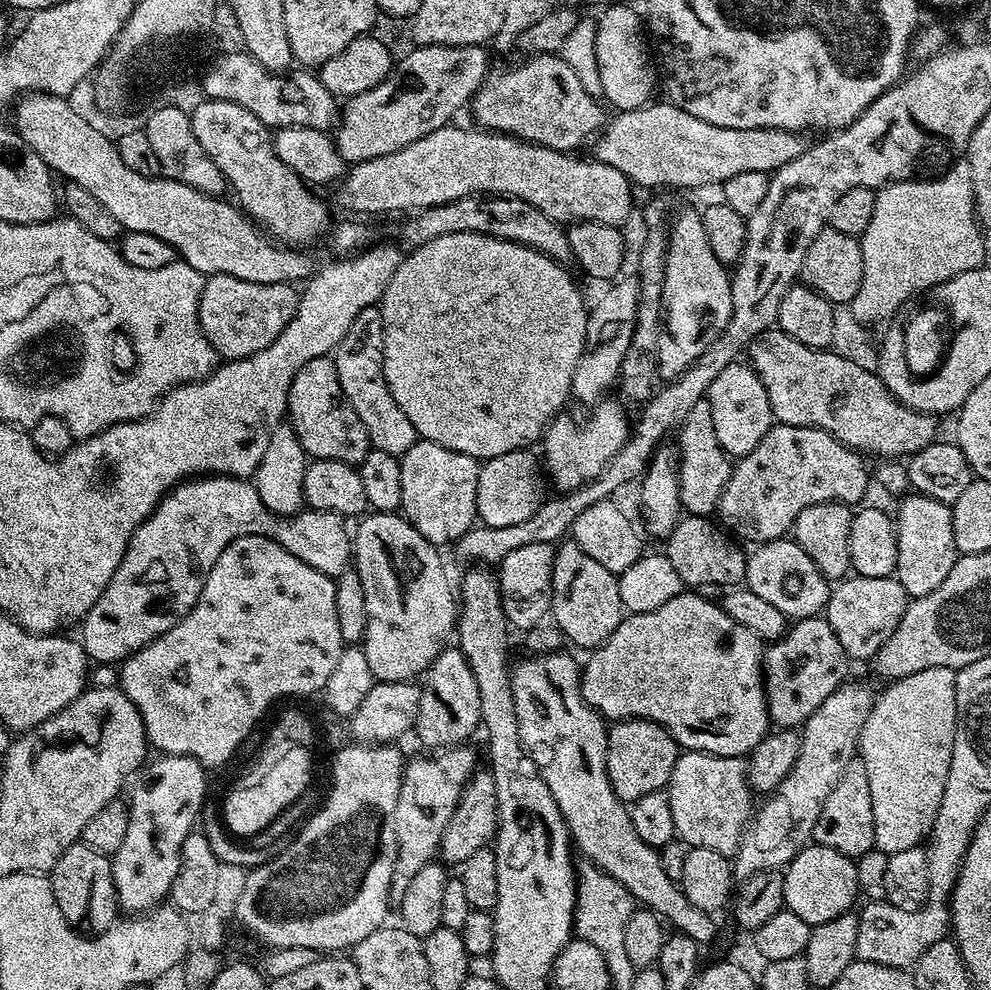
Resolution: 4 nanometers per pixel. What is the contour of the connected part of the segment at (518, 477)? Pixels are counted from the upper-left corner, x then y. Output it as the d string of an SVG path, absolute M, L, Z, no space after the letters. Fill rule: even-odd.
M519 448L510 454L502 454L481 463L476 499L476 514L480 524L514 526L517 522L530 518L530 514L540 508L546 496L546 480L542 475L541 461L538 456L536 461L534 453L535 451Z

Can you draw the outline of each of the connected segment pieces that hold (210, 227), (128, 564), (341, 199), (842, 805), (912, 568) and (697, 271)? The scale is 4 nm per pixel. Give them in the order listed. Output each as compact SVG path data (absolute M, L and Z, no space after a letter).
M25 95L14 108L15 131L27 147L33 148L48 163L57 177L65 176L65 181L82 186L82 190L90 190L90 194L94 194L94 198L98 198L98 202L102 202L102 206L118 218L124 232L154 234L154 238L162 238L162 242L176 251L179 259L194 266L194 270L203 272L205 277L230 274L246 282L287 284L296 280L307 281L313 275L314 267L307 251L286 248L273 242L235 203L227 204L220 196L205 196L203 192L163 175L143 176L138 174L138 170L130 170L130 166L122 162L122 154L118 154L113 137L99 132L78 109L72 108L70 101L63 96Z
M215 474L189 478L160 499L156 511L134 530L110 586L83 618L84 652L97 665L115 665L166 634L190 614L214 562L239 536L265 536L322 575L341 576L350 568L344 524L345 517L337 512L301 510L294 516L278 516L258 498L255 483L248 478Z
M445 126L434 130L430 134L426 134L426 138L418 138L418 142L410 142L410 146L402 146L402 150L394 150L394 154L382 154L382 158L370 158L366 162L358 162L351 165L345 171L338 187L335 189L335 191L337 190L337 202L348 212L361 212L364 216L368 216L373 212L376 216L384 216L387 212L408 212L404 214L412 214L417 210L433 208L439 204L449 204L458 198L466 198L467 196L508 196L509 198L522 198L522 202L530 202L530 206L538 206L538 210L542 210L542 214L546 214L546 218L556 220L559 224L565 226L582 220L615 224L617 226L624 226L624 223L627 222L628 215L632 212L632 191L634 191L634 185L631 180L626 178L626 174L622 174L622 170L614 170L614 166L606 166L595 158L579 160L576 157L579 155L555 152L549 148L544 148L540 144L531 144L529 140L519 140L516 136L508 136L505 132L489 132L479 126L471 126L472 128L452 127Z
M859 758L850 762L838 778L838 786L830 790L830 798L822 806L822 814L818 814L818 822L814 822L812 840L826 846L830 850L838 850L838 854L857 858L875 849L874 838L874 806L870 798L870 778L866 778L866 766Z
M919 494L905 495L899 503L900 509L894 512L898 542L898 562L894 575L902 582L908 597L925 596L944 581L946 574L950 574L958 555L952 510L949 505Z
M692 208L682 209L677 216L675 213L670 220L668 253L664 259L664 329L656 351L658 372L665 381L681 376L728 329L732 313L731 290L729 269L714 255L706 239L703 215Z

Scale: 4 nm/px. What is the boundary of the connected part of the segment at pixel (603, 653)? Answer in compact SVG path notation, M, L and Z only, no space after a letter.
M684 590L679 596L663 603L656 610L650 613L634 613L625 615L621 620L618 630L610 634L606 643L600 645L591 653L588 665L583 665L580 674L580 693L585 704L589 704L596 712L599 712L608 722L619 722L621 720L653 720L656 724L662 725L674 739L681 749L690 752L709 752L715 756L738 756L747 757L756 749L758 742L762 742L770 731L768 718L768 694L764 687L764 653L762 642L746 626L738 626L730 614L724 612L723 607L711 604L703 600L692 590Z

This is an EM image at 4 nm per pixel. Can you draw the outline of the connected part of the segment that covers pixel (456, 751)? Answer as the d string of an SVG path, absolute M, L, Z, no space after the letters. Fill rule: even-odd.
M467 743L457 744L443 750L433 751L428 756L416 756L407 761L402 774L402 786L398 790L396 819L396 861L390 878L390 897L398 902L406 894L406 886L422 866L433 863L440 851L442 830L450 822L460 801L460 795L472 773L477 771L476 752Z

